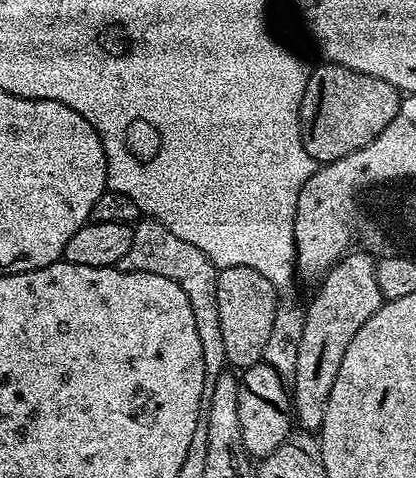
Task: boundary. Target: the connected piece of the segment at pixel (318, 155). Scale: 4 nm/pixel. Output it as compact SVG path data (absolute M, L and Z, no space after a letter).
M319 62L318 68L310 71L310 79L304 89L302 98L302 140L304 149L314 158L315 164L334 163L340 157L348 157L360 149L364 149L376 136L384 133L384 129L396 117L400 92L397 87L380 77L365 75L338 63Z

